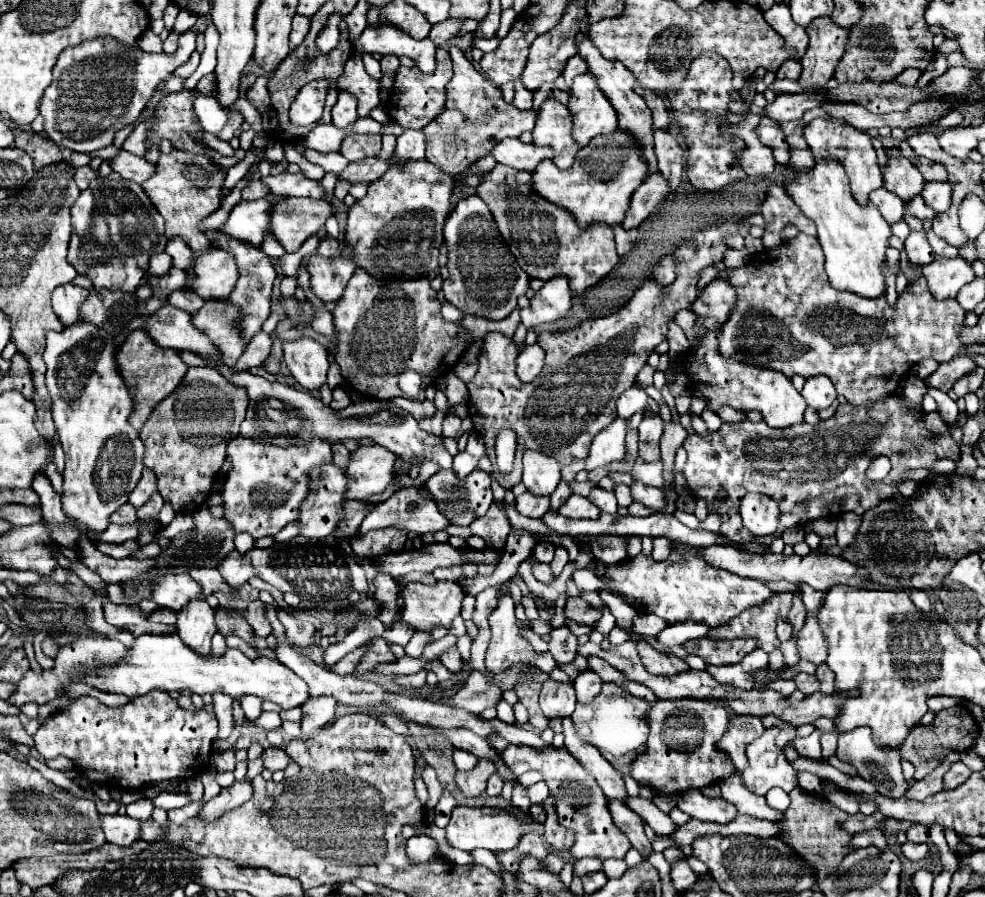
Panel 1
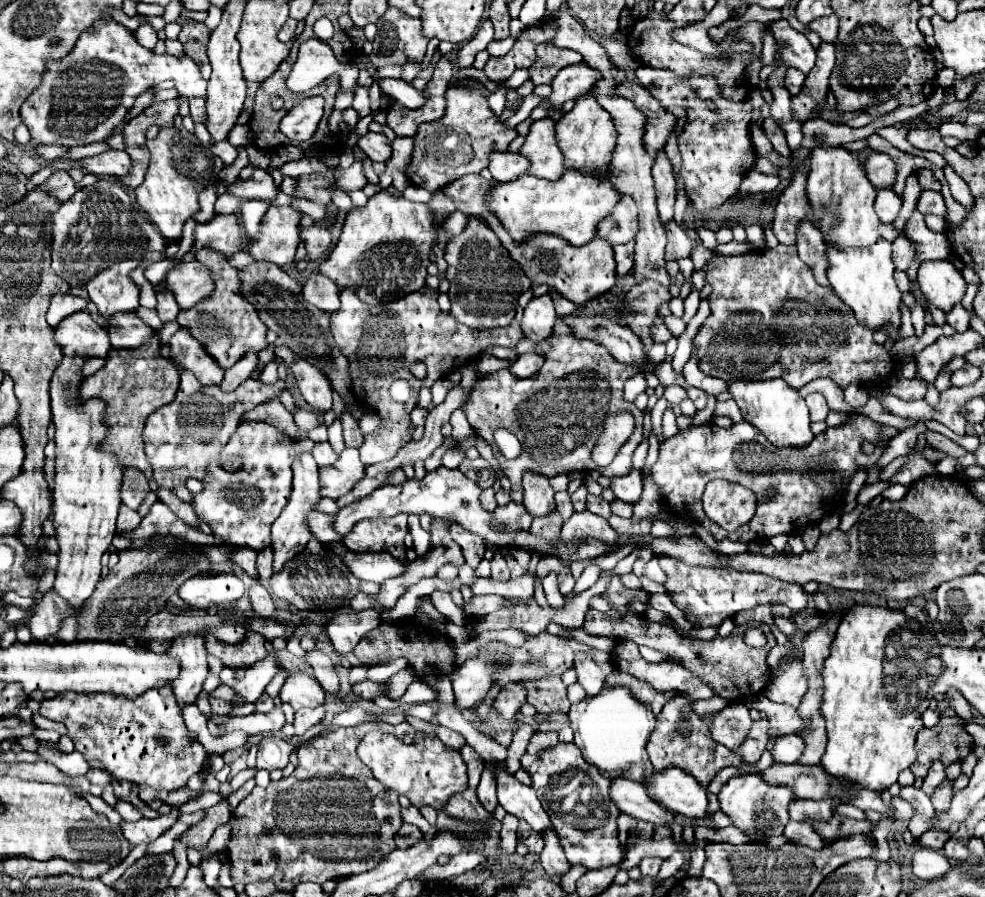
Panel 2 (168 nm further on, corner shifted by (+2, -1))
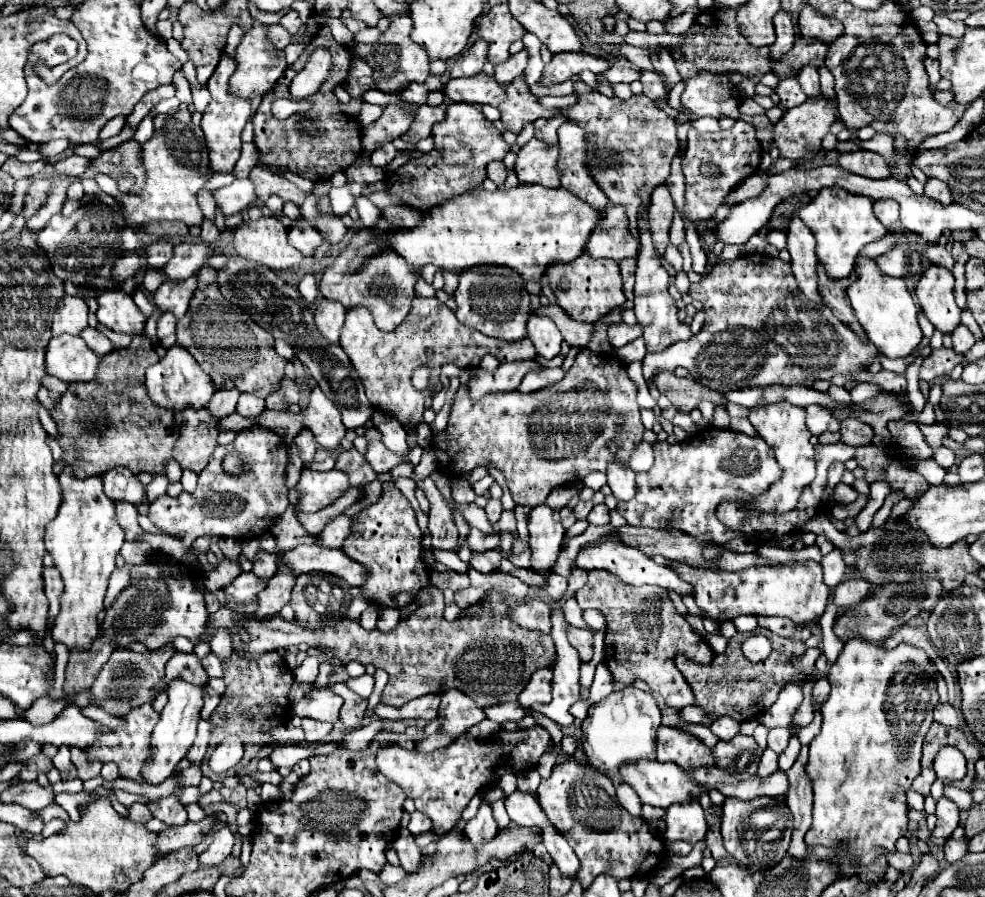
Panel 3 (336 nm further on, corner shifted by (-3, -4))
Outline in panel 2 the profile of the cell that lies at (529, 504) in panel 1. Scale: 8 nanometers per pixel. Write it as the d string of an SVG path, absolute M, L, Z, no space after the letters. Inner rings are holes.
M509 502L507 506L497 506L495 508L491 526L499 532L521 532L521 530L529 530L531 522L533 520L527 514L527 510L523 508L523 504Z

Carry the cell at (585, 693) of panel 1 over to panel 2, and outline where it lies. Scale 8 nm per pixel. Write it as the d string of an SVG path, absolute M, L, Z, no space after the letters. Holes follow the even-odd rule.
M603 650L575 652L575 670L579 684L589 696L595 696L605 686L605 676L613 670L609 654Z

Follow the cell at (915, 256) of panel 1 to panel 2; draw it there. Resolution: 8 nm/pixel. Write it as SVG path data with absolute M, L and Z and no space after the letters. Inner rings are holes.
M897 236L893 240L893 264L897 270L907 270L915 256L917 256L915 246L905 236Z

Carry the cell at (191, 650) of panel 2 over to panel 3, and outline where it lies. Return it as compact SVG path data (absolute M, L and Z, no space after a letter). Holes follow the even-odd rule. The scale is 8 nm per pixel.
M176 677L174 681L170 681L170 685L168 685L168 703L162 711L162 717L160 717L158 725L154 727L154 733L152 733L152 747L156 751L154 751L152 763L144 767L144 779L148 783L158 785L164 779L168 779L172 775L172 771L176 769L176 765L180 763L180 759L192 747L192 743L196 739L196 725L200 721L200 709L204 705L202 695L204 695L204 685L190 683L182 677Z

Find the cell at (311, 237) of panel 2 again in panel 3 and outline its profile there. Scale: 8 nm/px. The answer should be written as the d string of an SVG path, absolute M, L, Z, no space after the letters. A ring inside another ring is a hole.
M294 225L290 227L290 233L288 233L288 241L292 243L292 247L296 247L300 253L304 253L306 257L314 255L314 251L322 245L322 235L314 229L314 227L300 227L300 225Z

